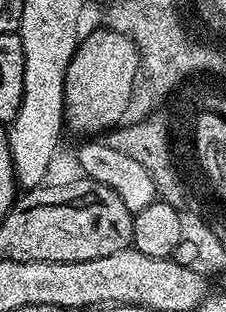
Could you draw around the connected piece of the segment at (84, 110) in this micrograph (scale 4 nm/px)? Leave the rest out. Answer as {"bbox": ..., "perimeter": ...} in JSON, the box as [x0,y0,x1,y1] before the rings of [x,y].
{"bbox":[64,28,139,136],"perimeter":[[[101,28],[83,37],[67,66],[64,85],[67,129],[88,134],[84,136],[100,136],[113,129],[113,119],[130,110],[139,60],[136,43],[117,30]]]}

